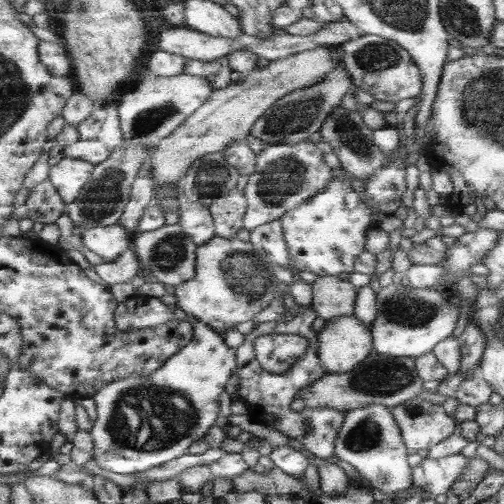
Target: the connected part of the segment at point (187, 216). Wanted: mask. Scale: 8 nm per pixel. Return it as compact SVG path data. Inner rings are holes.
M181 196L178 212L178 223L183 227L185 234L190 236L198 246L205 244L217 235L210 207L206 207L201 201L191 202Z

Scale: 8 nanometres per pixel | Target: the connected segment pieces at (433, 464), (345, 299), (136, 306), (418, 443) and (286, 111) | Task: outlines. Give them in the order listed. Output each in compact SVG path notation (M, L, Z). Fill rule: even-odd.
M460 454L438 459L426 456L413 468L414 486L433 495L447 494L465 473L471 459Z
M337 276L319 277L313 283L313 305L323 320L355 316L359 290Z
M133 295L118 304L115 317L116 326L123 332L148 330L173 320L189 321L189 324L193 326L193 341L187 344L181 352L173 355L161 368L150 375L132 374L112 382L101 389L93 398L98 416L94 422L94 427L89 432L94 444L93 463L106 471L117 474L132 474L145 472L156 466L165 465L166 462L174 461L176 458L187 454L195 441L206 438L209 429L220 417L219 412L222 409L219 406L219 396L225 392L225 386L227 386L229 378L233 376L233 370L238 368L238 351L237 348L229 348L225 344L224 334L219 334L215 329L197 320L195 316L187 314L177 305L167 306L159 298Z
M423 398L407 400L393 407L393 412L402 427L404 441L412 451L429 450L459 431L459 423L453 416L445 414L443 406Z
M342 66L317 84L290 92L280 98L267 112L258 119L250 130L250 135L260 139L264 145L297 144L305 141L311 134L321 132L334 110L341 105L345 94L351 92L354 82L348 71Z

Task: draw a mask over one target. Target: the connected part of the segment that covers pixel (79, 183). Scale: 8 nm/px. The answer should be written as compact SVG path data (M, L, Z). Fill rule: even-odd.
M65 157L61 162L50 167L51 182L67 205L74 202L91 180L95 167L95 163L69 157Z

